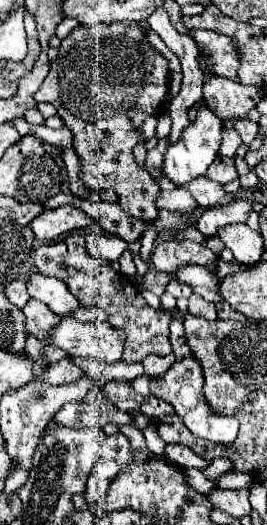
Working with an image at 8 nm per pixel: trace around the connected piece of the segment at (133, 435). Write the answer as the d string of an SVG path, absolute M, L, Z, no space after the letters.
M125 425L120 427L120 432L127 437L130 446L138 451L147 452L145 437L142 431L136 429L132 425Z

